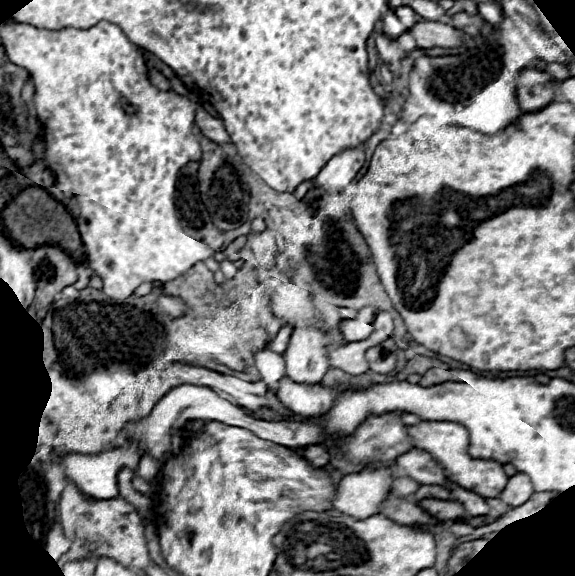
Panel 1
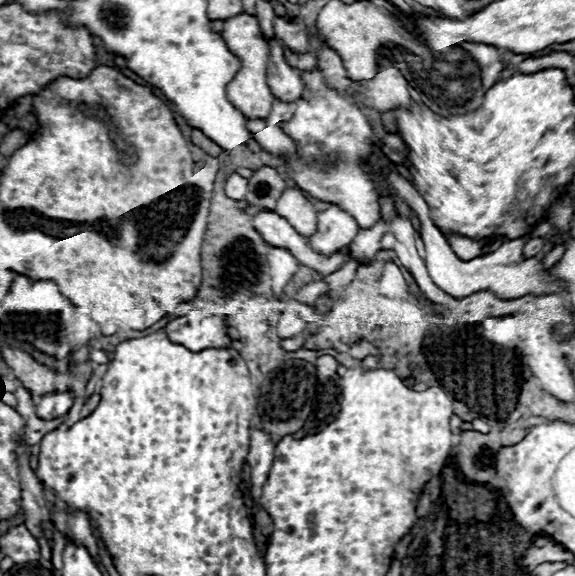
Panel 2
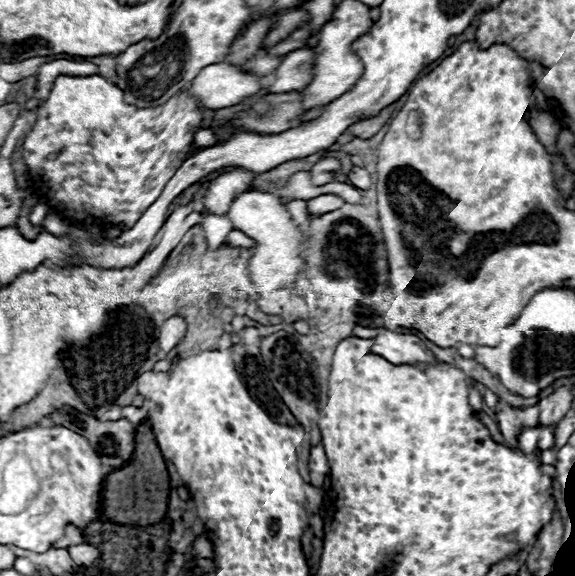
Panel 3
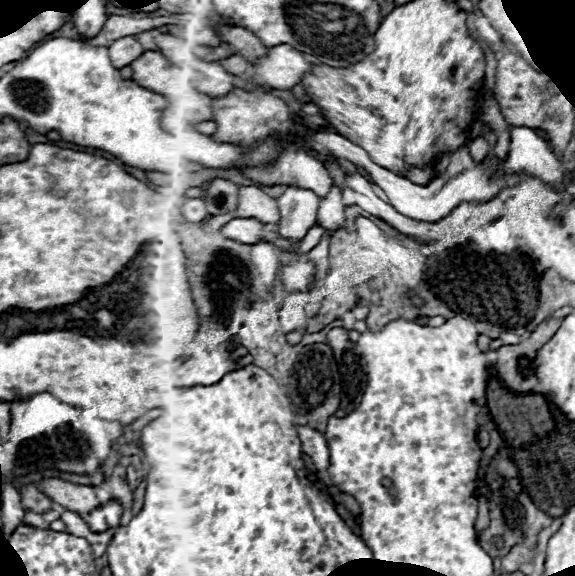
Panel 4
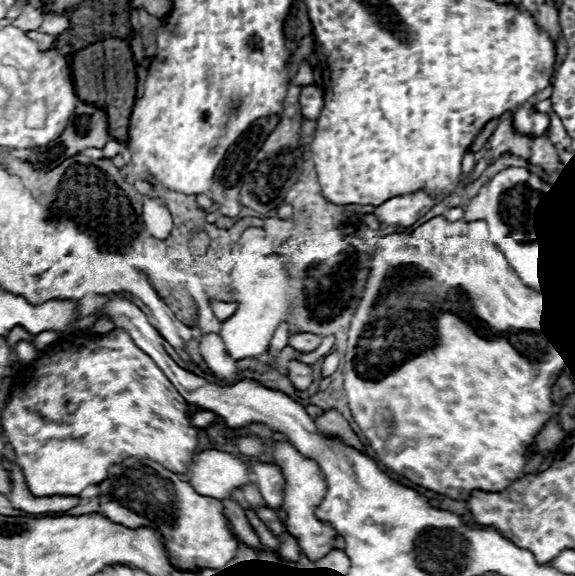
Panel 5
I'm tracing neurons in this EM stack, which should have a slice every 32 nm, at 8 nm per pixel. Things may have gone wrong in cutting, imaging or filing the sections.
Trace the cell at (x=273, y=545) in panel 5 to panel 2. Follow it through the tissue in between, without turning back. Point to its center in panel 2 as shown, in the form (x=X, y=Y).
(x=295, y=36)

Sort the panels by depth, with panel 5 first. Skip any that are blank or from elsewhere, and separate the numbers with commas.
5, 3, 1, 4, 2

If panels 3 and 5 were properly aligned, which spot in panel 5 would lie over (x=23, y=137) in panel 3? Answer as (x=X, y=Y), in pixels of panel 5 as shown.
(x=2, y=431)

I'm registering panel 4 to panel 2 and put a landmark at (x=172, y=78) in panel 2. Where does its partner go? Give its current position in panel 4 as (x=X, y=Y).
(x=107, y=134)

